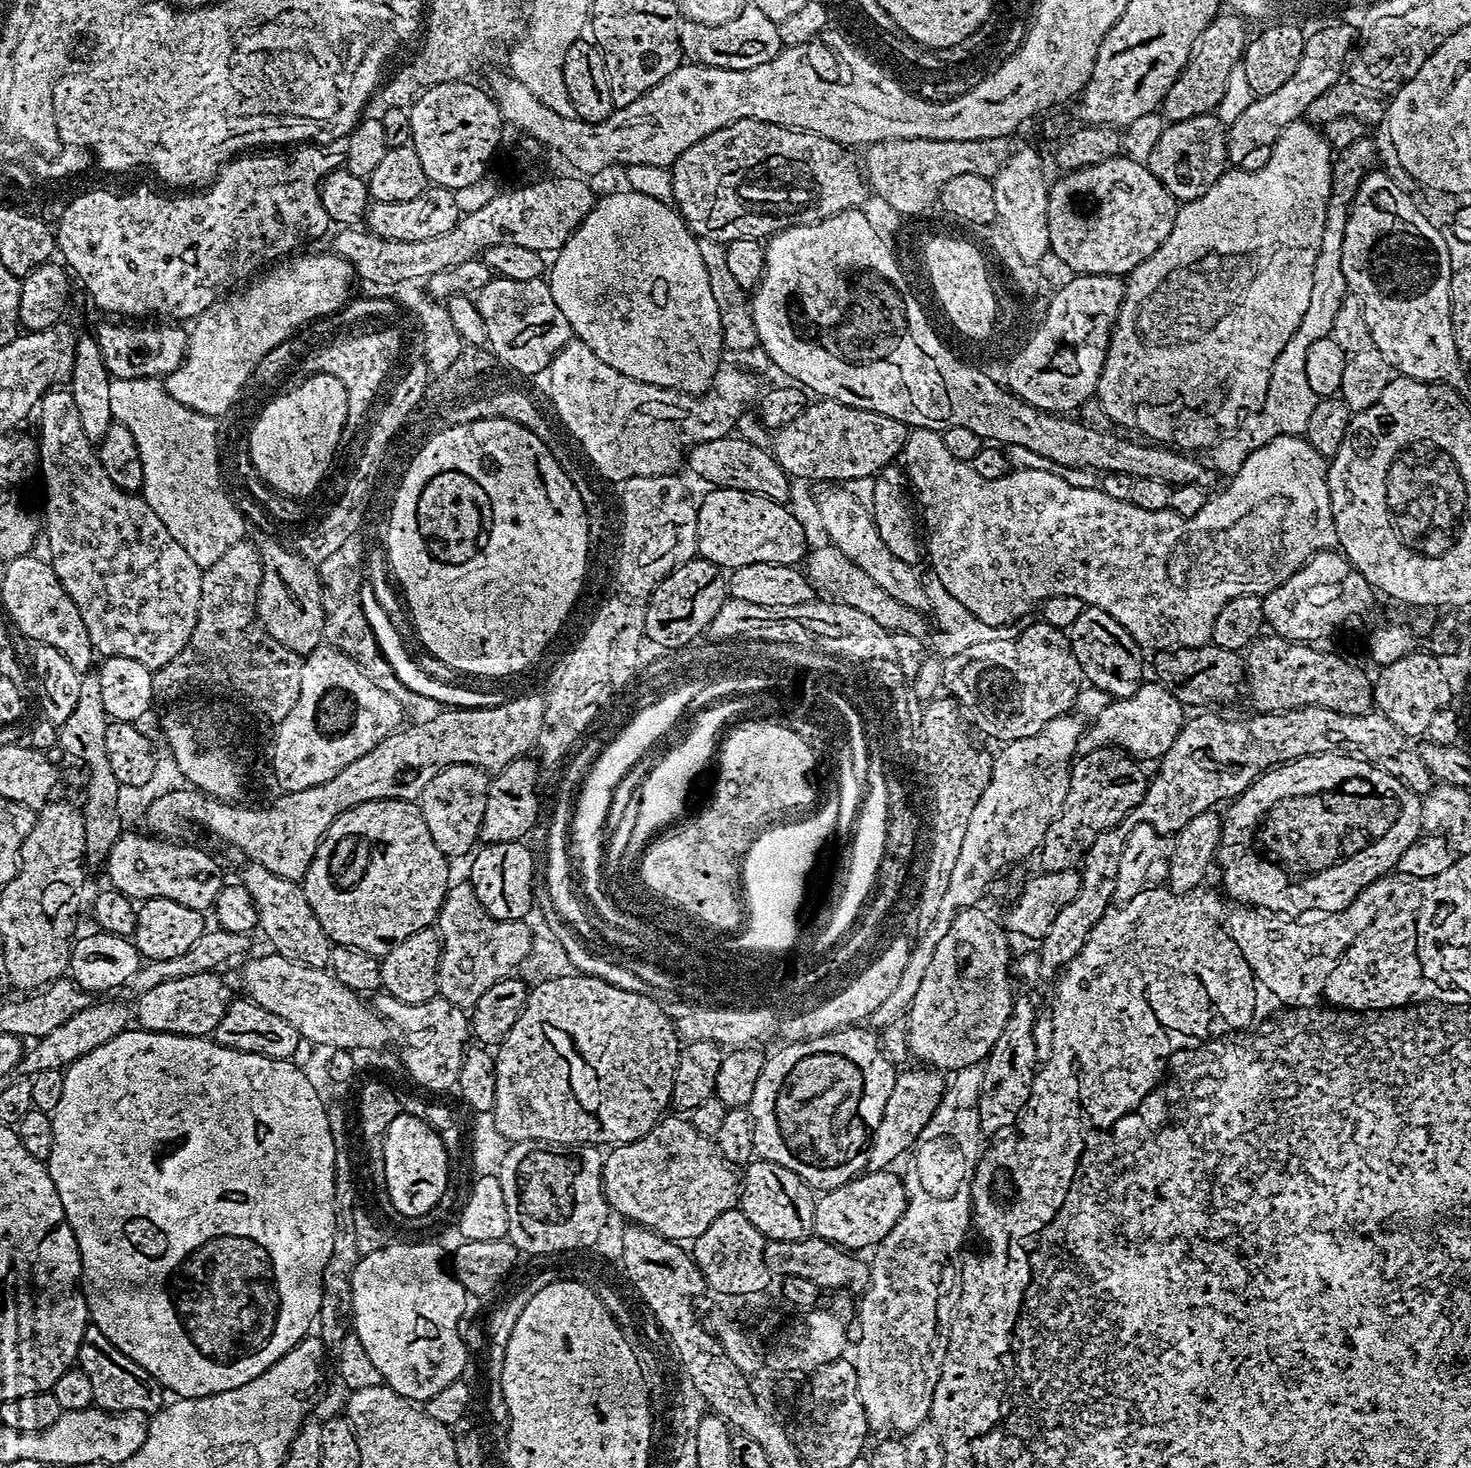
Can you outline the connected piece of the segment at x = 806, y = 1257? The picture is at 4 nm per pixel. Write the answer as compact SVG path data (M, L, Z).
M810 1235L804 1240L768 1240L764 1245L766 1270L776 1278L793 1276L814 1282L821 1290L828 1288L849 1288L855 1294L863 1293L868 1286L869 1265L859 1260L859 1255L832 1244L818 1235Z

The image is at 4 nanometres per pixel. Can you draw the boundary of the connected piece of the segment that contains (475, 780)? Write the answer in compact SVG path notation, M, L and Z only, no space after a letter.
M455 764L438 773L426 790L422 790L418 801L420 813L426 822L426 830L430 830L430 838L434 838L434 846L438 846L444 856L467 857L477 847L489 783L489 773L484 769L469 764Z

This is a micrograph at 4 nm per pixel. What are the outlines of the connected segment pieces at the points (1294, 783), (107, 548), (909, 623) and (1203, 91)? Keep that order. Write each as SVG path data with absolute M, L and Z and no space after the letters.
M1323 752L1320 756L1303 756L1288 764L1277 764L1274 768L1260 773L1256 780L1241 796L1237 796L1223 809L1220 821L1220 844L1216 848L1215 859L1220 860L1220 876L1224 879L1223 891L1229 901L1261 909L1269 914L1283 914L1288 918L1300 918L1308 914L1341 912L1366 886L1381 880L1395 869L1402 850L1410 846L1422 834L1421 797L1416 795L1386 770L1375 768L1370 761L1359 756L1343 756L1341 752Z
M57 386L40 399L38 405L38 416L40 412L40 436L38 435L38 462L41 471L44 470L44 476L48 479L48 497L44 500L44 516L42 512L42 532L46 537L48 535L48 553L47 559L50 561L54 574L58 574L58 582L74 598L74 606L78 606L78 614L82 614L82 622L86 626L86 634L90 634L90 642L97 653L101 652L101 657L107 658L117 656L118 658L134 658L134 662L142 662L142 666L153 670L166 666L170 658L175 658L182 646L190 642L190 634L194 634L194 622L198 622L198 602L202 598L202 578L204 573L186 554L178 542L174 542L174 534L166 530L166 522L154 514L154 510L144 501L143 495L134 492L124 492L110 480L110 474L102 470L100 453L97 445L86 438L86 430L82 430L82 422L78 418L78 406L74 403L71 391L67 387Z
M827 542L821 544L821 548L813 547L806 556L806 575L817 593L831 598L835 603L862 610L862 614L874 618L874 622L878 622L878 626L882 626L887 632L901 632L920 640L927 637L928 628L930 632L930 620L921 609L906 606L898 602L898 598L890 598L890 594L886 594L886 590L882 590L882 586L878 586L874 578L858 570L858 566L854 566L854 562L850 562L850 558L846 558L840 550Z
M1217 14L1206 26L1200 39L1196 41L1192 57L1188 59L1188 65L1181 70L1174 86L1170 86L1162 105L1162 115L1165 121L1175 122L1195 116L1206 116L1215 113L1219 103L1222 102L1230 70L1241 63L1244 45L1250 36L1250 32L1244 29L1245 21L1239 15L1224 15Z

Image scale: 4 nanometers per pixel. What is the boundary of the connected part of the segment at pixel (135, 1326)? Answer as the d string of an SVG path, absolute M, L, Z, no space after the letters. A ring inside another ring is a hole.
M125 1030L106 1042L91 1050L84 1057L78 1058L72 1064L67 1065L64 1072L64 1085L62 1086L62 1099L58 1106L51 1112L53 1122L53 1150L46 1161L46 1167L54 1186L58 1190L58 1198L62 1198L62 1210L70 1230L74 1230L74 1238L78 1242L80 1251L80 1274L82 1277L82 1291L84 1300L88 1303L88 1315L91 1323L126 1358L138 1362L142 1370L146 1370L160 1383L161 1389L167 1390L173 1397L193 1400L203 1396L222 1394L226 1390L238 1390L238 1386L246 1386L258 1374L262 1374L274 1362L295 1348L305 1336L313 1331L319 1314L319 1304L322 1302L322 1272L327 1266L334 1245L335 1216L334 1216L334 1192L335 1192L335 1146L334 1138L330 1132L330 1122L327 1120L327 1110L314 1089L310 1086L307 1071L304 1068L295 1068L292 1060L271 1060L262 1054L250 1054L239 1052L233 1048L227 1048L216 1043L215 1039L207 1036L179 1036L178 1034L166 1034L165 1032L145 1032L143 1030Z

